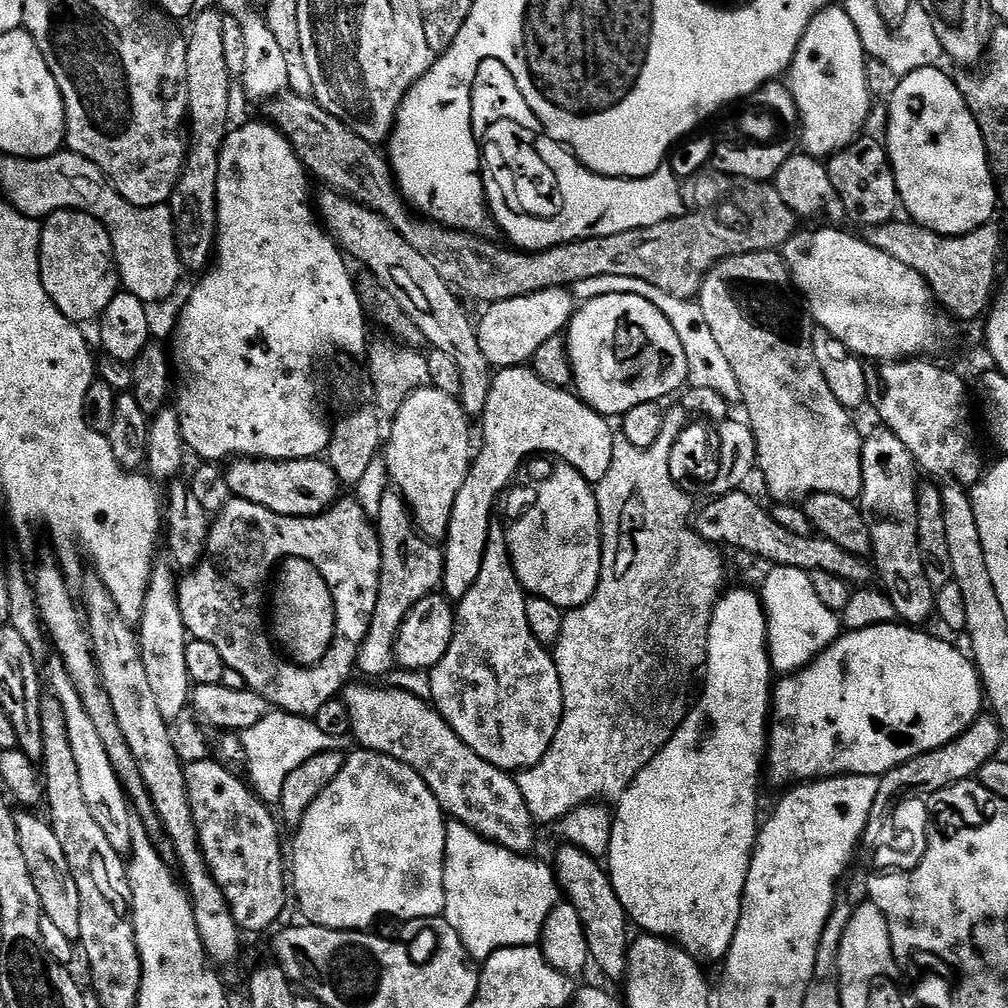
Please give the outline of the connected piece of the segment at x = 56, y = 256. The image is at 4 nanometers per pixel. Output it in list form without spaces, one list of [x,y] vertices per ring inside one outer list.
[[[61,208],[59,212],[43,217],[40,273],[42,286],[46,286],[46,294],[50,294],[54,306],[81,326],[87,325],[87,320],[99,321],[121,287],[116,255],[106,226],[89,212],[73,212],[70,208]]]

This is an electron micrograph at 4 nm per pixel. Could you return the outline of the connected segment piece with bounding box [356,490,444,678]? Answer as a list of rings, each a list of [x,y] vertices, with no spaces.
[[[395,490],[388,491],[385,497],[382,498],[382,510],[378,510],[378,514],[374,518],[374,527],[380,537],[380,553],[382,554],[382,570],[380,571],[380,589],[378,590],[378,604],[374,606],[374,618],[370,622],[370,630],[366,634],[366,638],[362,642],[362,646],[358,650],[358,658],[356,659],[357,669],[362,673],[365,672],[365,677],[376,678],[372,676],[384,676],[391,668],[394,668],[396,664],[396,655],[394,654],[394,642],[396,641],[396,635],[398,630],[402,626],[402,622],[406,618],[406,614],[414,606],[416,600],[420,600],[427,595],[435,593],[437,589],[441,587],[444,578],[444,554],[443,551],[433,541],[427,540],[425,536],[421,536],[420,529],[416,527],[411,512],[408,511],[408,506],[404,502],[403,496]]]

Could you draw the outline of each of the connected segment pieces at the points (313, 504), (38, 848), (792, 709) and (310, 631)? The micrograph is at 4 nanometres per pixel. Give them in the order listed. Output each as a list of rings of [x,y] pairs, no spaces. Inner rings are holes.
[[[236,458],[227,465],[228,485],[233,497],[266,506],[283,516],[317,516],[328,511],[341,495],[342,483],[327,459],[254,460]],[[308,492],[308,504],[296,504]]]
[[[20,810],[16,812],[16,825],[18,826],[18,842],[22,846],[22,855],[26,857],[26,866],[30,870],[30,878],[34,878],[34,887],[38,890],[38,898],[42,902],[44,914],[66,934],[73,942],[79,941],[80,903],[78,902],[78,886],[74,882],[74,874],[70,870],[70,862],[62,845],[58,843],[58,834],[54,834],[51,823],[47,819],[39,820],[31,816],[31,811]]]
[[[903,622],[878,624],[865,628],[854,628],[841,634],[828,648],[823,648],[812,660],[791,674],[784,674],[775,681],[772,690],[772,707],[768,722],[768,746],[766,749],[766,772],[776,780],[808,780],[823,778],[829,774],[855,774],[857,776],[880,776],[902,762],[930,749],[940,748],[948,744],[955,736],[959,736],[981,715],[985,707],[986,697],[980,682],[980,674],[975,663],[967,655],[964,656],[952,644],[939,640],[936,636],[927,636],[919,627],[909,626]]]
[[[291,556],[280,564],[273,587],[274,590],[276,584],[274,590],[274,602],[273,604],[270,604],[270,632],[274,637],[275,643],[282,649],[283,655],[291,660],[293,664],[316,664],[324,657],[326,650],[330,650],[330,646],[332,645],[332,639],[336,633],[336,607],[334,606],[334,598],[332,597],[330,586],[326,586],[326,580],[326,578],[322,578],[322,574],[316,569],[315,563],[307,557]]]

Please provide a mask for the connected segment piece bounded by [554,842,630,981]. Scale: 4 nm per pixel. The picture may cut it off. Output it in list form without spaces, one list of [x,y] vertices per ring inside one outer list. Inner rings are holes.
[[[567,842],[559,846],[561,848],[556,852],[556,864],[554,863],[559,891],[578,912],[578,918],[584,927],[591,963],[596,963],[610,979],[619,981],[626,972],[630,921],[614,890],[612,877],[608,875],[605,865],[597,857]]]

